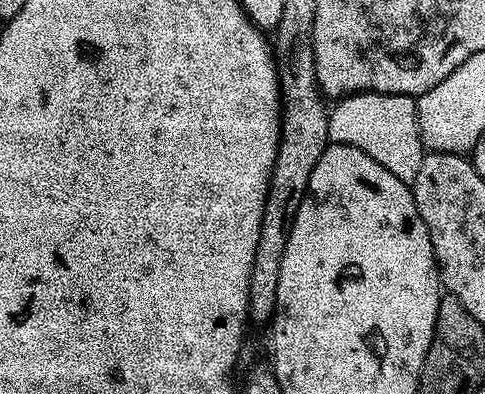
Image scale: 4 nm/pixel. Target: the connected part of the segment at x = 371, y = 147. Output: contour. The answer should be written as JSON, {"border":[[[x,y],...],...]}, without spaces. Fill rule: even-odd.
{"border":[[[351,93],[336,102],[337,106],[329,109],[329,139],[334,145],[350,145],[359,147],[363,155],[371,155],[375,163],[387,167],[395,179],[411,183],[415,175],[419,175],[419,167],[423,167],[423,159],[427,152],[419,135],[419,119],[417,118],[416,100],[402,93]]]}

